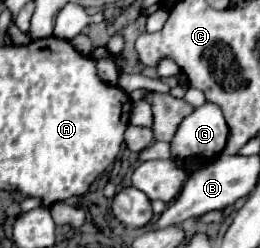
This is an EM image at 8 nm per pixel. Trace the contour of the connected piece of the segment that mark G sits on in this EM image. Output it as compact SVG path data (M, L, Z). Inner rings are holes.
M207 104L207 108L197 108L195 114L181 122L175 138L171 140L173 160L177 164L183 164L187 158L211 162L221 154L227 134L229 128L219 106Z

